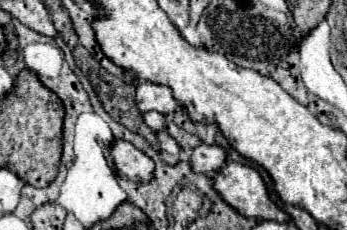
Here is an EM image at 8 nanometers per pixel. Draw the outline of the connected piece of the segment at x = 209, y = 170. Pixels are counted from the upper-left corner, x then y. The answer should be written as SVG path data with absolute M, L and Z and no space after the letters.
M200 144L198 148L192 150L190 156L190 164L196 172L204 172L204 174L216 174L218 170L222 170L228 162L228 150L224 146L208 146L208 144Z

